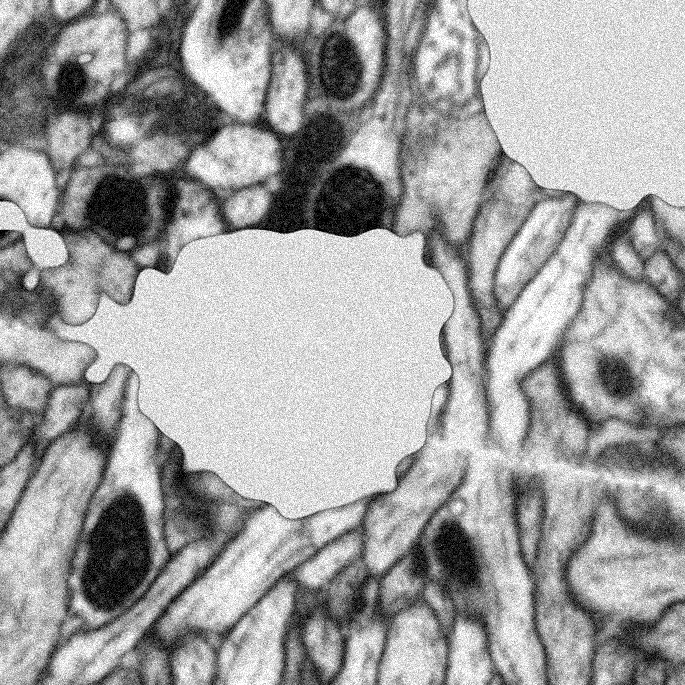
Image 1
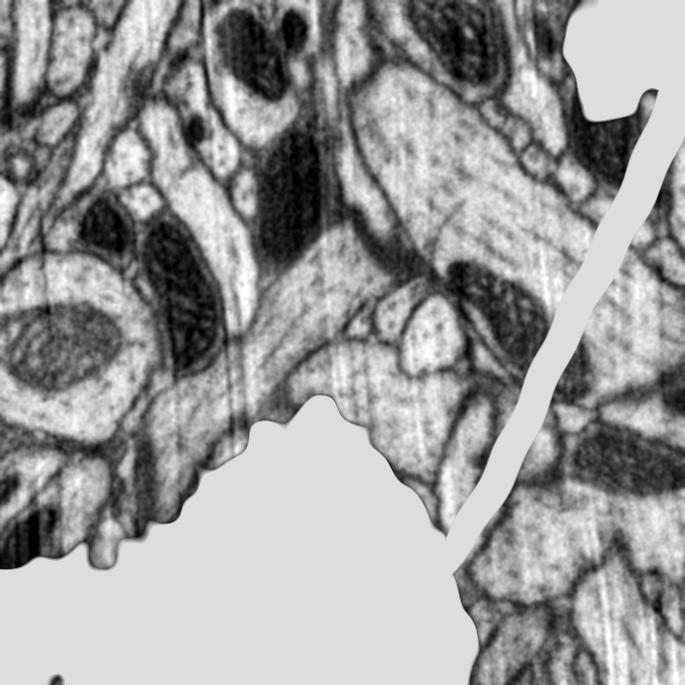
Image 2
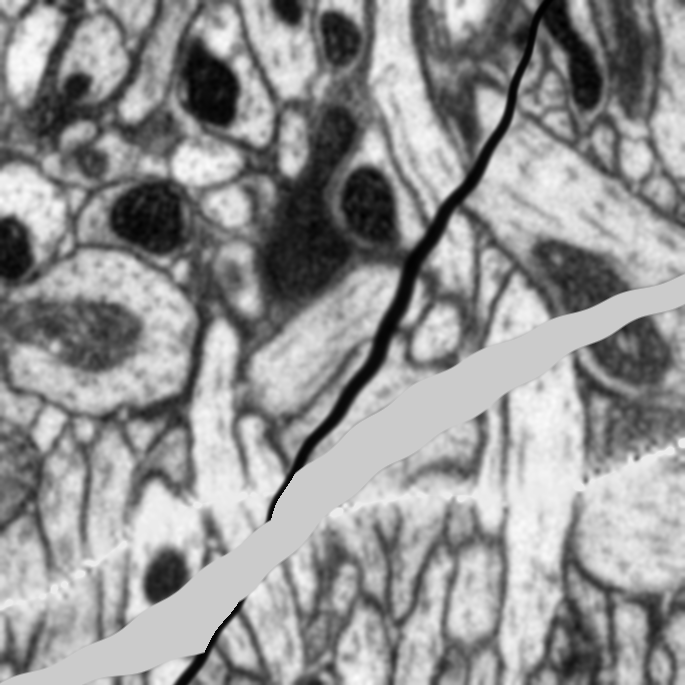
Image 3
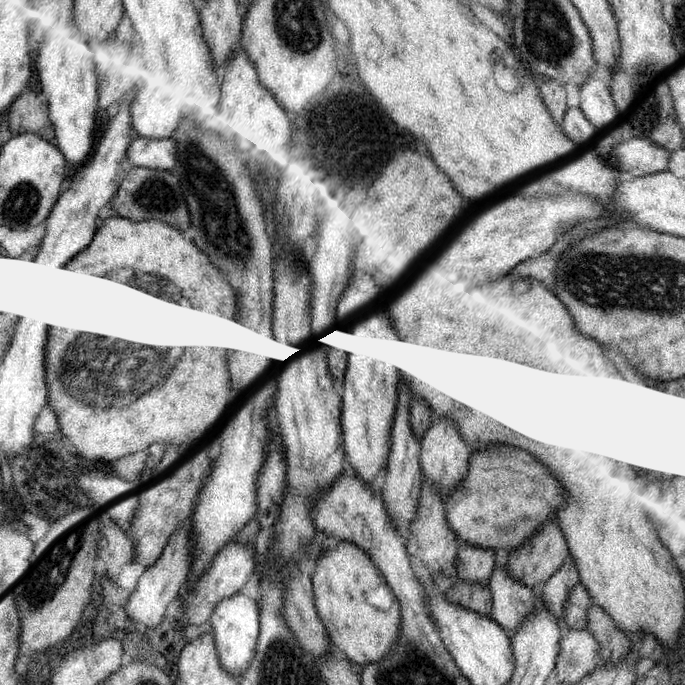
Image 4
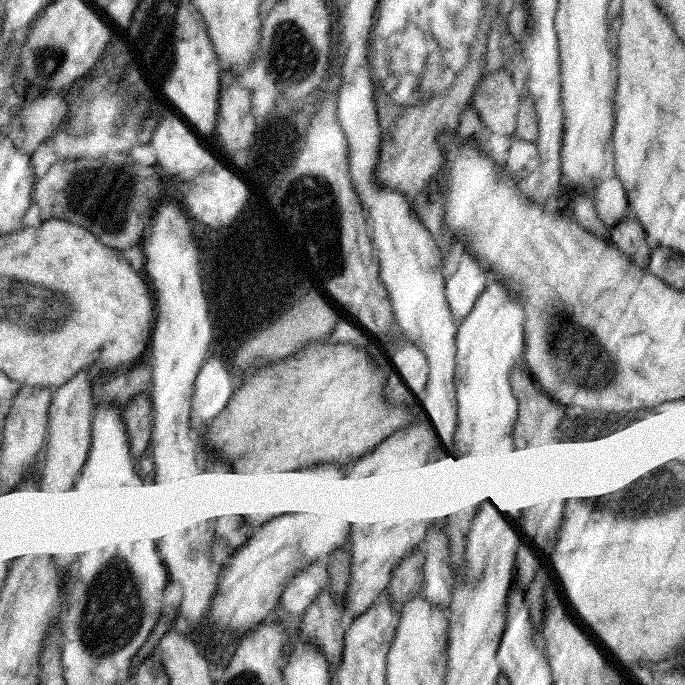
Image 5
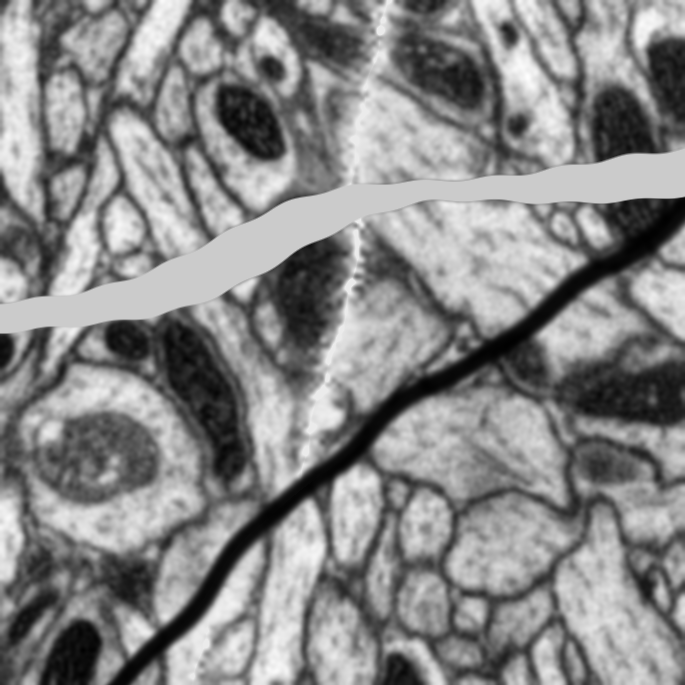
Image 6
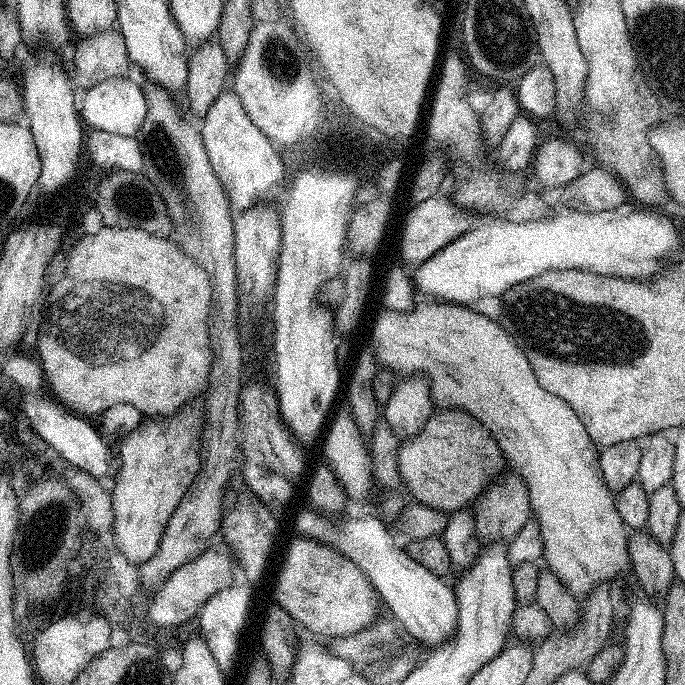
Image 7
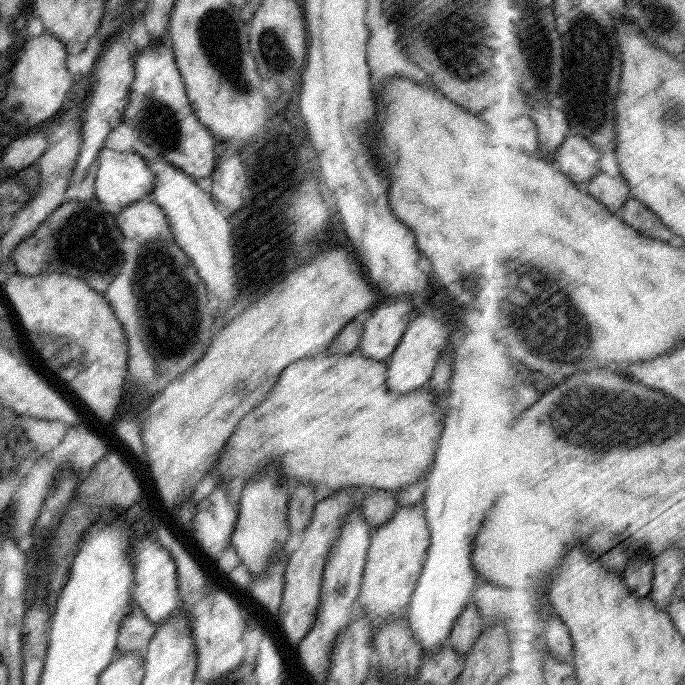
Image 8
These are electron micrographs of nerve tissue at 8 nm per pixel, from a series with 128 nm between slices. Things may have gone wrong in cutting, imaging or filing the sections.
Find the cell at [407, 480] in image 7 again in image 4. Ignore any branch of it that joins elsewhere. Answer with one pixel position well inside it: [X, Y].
[510, 494]

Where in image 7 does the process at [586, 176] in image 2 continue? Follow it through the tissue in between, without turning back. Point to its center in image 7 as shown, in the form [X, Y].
[537, 87]

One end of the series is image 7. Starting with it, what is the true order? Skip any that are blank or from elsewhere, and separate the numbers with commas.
7, 4, 6, 2, 8, 3, 5, 1

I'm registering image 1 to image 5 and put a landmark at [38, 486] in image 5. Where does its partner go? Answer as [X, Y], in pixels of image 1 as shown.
[53, 490]

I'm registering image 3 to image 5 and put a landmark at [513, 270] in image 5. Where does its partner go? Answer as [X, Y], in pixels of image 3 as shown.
[547, 235]

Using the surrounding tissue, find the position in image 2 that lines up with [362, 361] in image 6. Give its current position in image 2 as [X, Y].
[327, 280]

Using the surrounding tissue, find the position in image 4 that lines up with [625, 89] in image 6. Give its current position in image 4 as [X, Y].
[649, 33]

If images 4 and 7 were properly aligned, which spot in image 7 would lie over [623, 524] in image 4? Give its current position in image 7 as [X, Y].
[588, 505]

